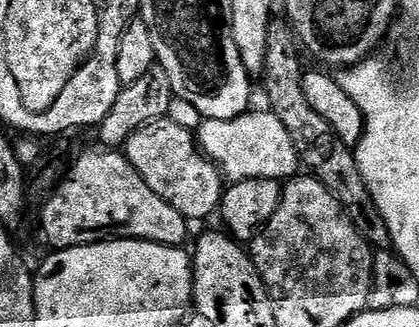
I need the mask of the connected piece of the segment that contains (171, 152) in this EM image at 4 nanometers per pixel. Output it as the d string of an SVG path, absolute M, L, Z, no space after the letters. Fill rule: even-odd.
M168 117L159 118L138 128L124 142L122 153L150 189L162 196L162 200L166 200L166 204L187 218L189 223L196 224L199 218L208 218L211 214L213 217L226 186L216 165L200 149L193 131L174 124Z

